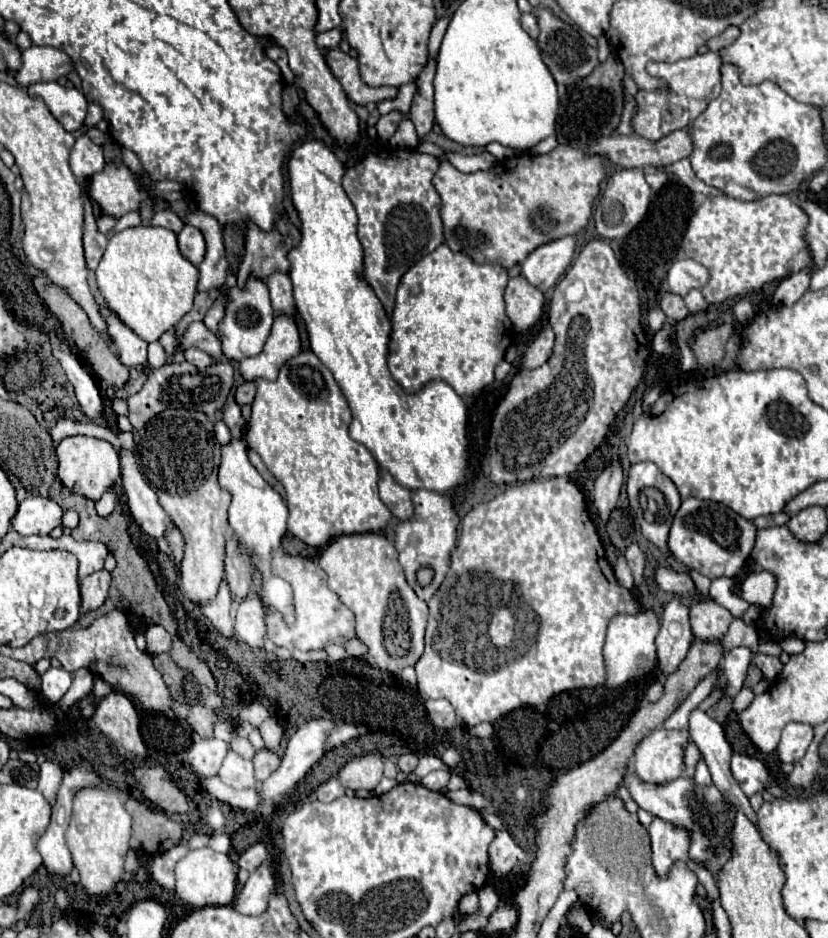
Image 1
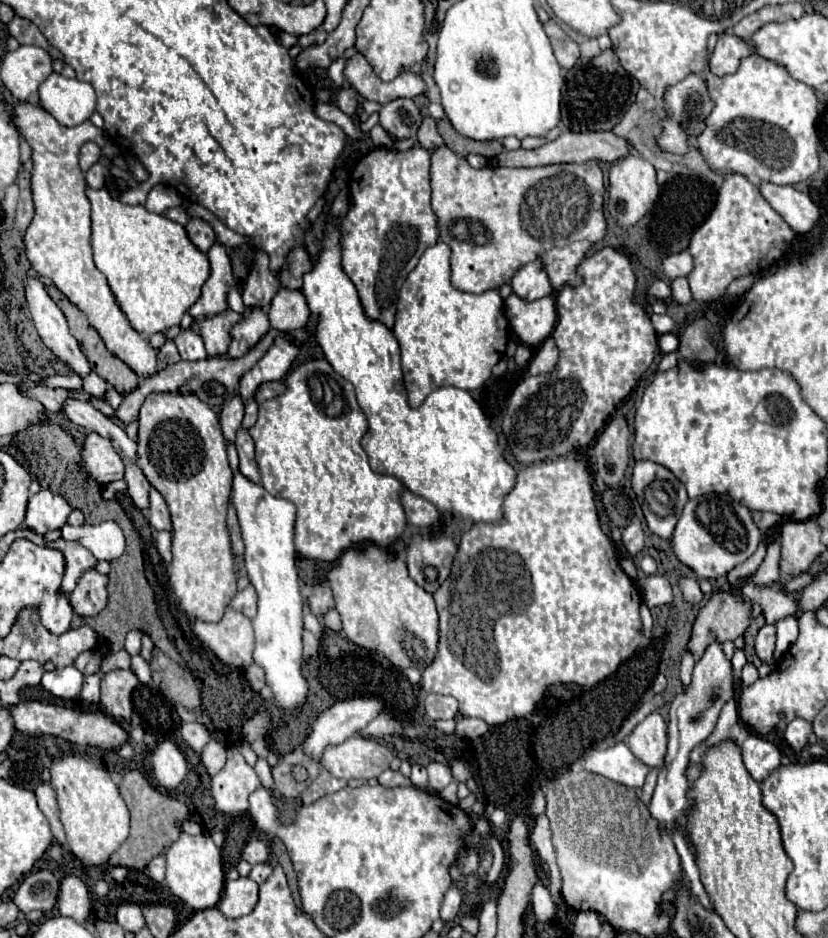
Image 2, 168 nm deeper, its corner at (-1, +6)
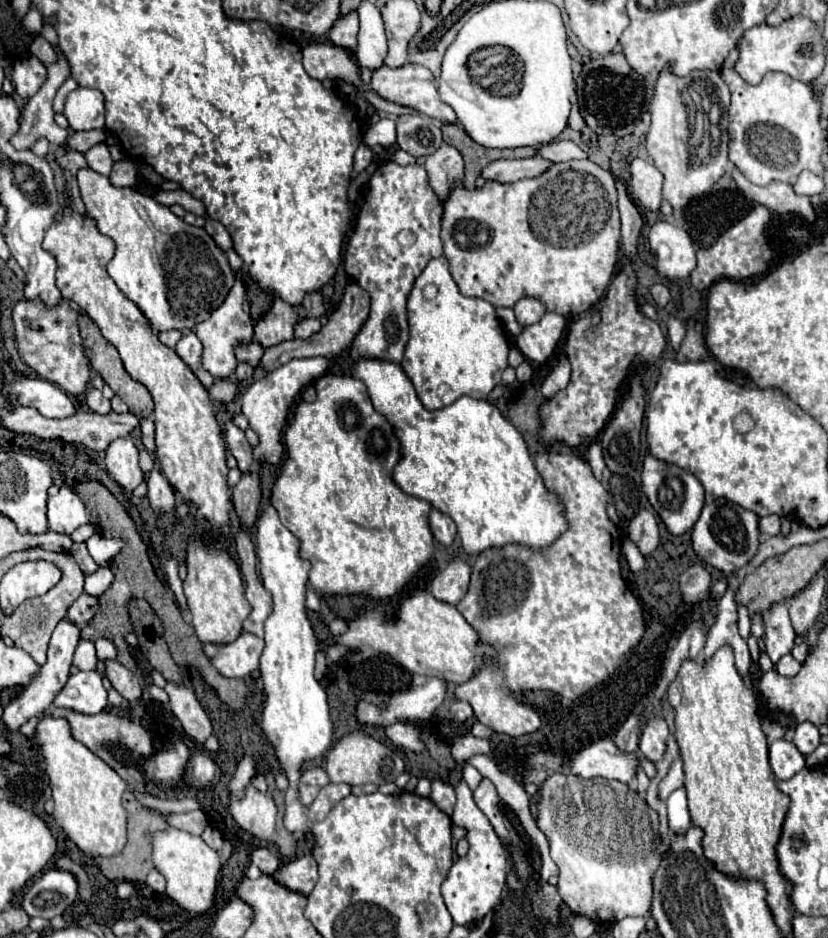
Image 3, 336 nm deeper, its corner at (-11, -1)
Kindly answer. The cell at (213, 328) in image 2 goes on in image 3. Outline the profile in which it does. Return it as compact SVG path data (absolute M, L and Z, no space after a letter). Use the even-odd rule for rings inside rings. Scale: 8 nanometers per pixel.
M250 341L250 343L236 343L234 345L234 355L238 361L248 361L252 367L258 365L258 359L262 357L262 351L264 347L256 341Z

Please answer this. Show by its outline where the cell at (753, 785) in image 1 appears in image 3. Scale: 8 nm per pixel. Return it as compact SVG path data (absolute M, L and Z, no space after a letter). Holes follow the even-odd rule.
M778 739L778 741L770 743L768 751L770 751L770 767L778 781L790 779L800 769L806 767L804 755L796 749L794 743L790 743L786 739Z

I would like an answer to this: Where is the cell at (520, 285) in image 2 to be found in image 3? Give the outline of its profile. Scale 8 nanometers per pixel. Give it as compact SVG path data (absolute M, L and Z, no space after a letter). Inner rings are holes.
M522 297L514 305L514 313L516 313L518 323L522 327L528 327L530 323L536 323L546 313L546 305L536 297Z

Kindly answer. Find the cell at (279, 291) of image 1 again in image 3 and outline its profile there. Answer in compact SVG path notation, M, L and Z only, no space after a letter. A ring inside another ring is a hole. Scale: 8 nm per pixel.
M304 317L294 325L294 337L298 339L306 339L316 331L320 331L320 321L316 317Z

